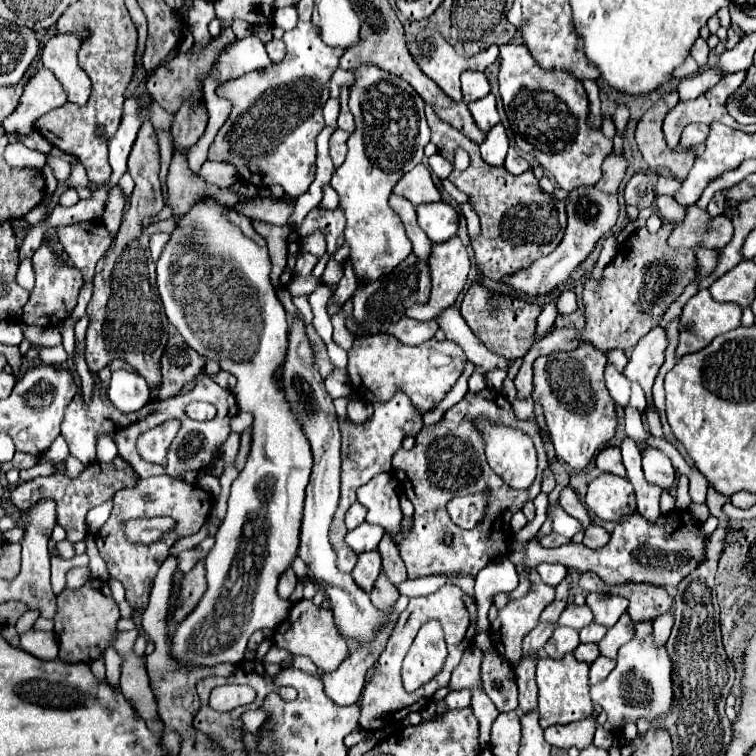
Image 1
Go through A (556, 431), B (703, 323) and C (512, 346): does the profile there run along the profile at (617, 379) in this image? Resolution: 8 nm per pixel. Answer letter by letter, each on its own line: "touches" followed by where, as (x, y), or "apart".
A: touches (607, 388)
B: apart
C: apart

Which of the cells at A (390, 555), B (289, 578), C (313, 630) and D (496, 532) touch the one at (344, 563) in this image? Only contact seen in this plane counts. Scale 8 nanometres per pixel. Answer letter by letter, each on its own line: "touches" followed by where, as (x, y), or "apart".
A: apart
B: apart
C: apart
D: touches (392, 458)

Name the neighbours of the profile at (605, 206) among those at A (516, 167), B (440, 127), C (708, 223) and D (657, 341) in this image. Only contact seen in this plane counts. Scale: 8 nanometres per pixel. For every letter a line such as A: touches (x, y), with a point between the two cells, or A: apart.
A: apart
B: touches (546, 254)
C: apart
D: apart

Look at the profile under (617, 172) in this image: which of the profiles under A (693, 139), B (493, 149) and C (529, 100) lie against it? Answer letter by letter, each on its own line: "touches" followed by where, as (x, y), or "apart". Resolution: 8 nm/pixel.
A: apart
B: apart
C: touches (601, 168)

